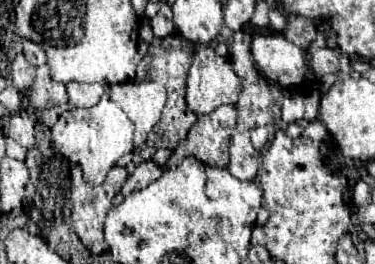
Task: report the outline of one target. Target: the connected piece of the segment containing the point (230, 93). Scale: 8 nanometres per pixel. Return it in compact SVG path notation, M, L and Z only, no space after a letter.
M203 45L195 49L195 55L191 59L191 67L185 79L185 105L195 115L211 113L219 105L235 105L239 99L239 77L233 73L231 63L225 57L219 57L213 47Z

